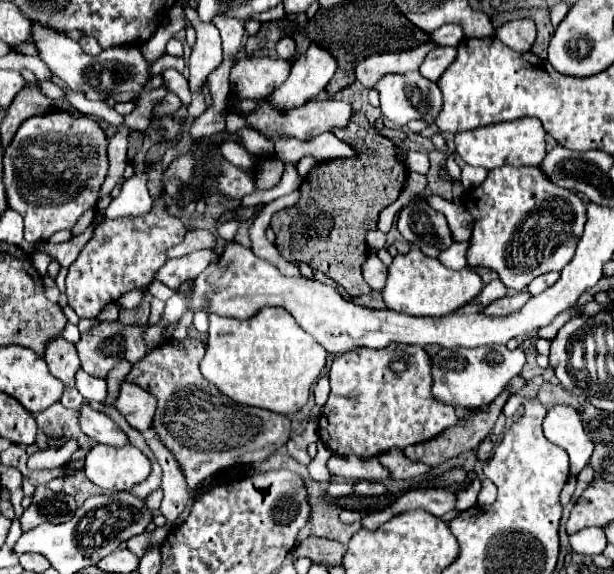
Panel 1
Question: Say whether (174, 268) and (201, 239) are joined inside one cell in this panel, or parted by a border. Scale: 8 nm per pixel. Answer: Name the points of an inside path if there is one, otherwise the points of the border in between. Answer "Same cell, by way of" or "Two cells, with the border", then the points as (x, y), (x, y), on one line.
Two cells, with the border (169, 257), (179, 258), (182, 256), (187, 256), (188, 254), (191, 254), (192, 252), (198, 250), (211, 249)

